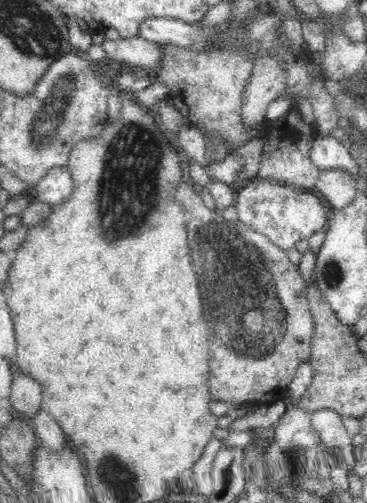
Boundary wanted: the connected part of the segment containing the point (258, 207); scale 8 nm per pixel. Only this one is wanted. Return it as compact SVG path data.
M254 178L236 187L235 208L238 221L264 234L280 249L290 250L298 240L309 239L314 232L326 227L329 221L326 208L312 191L265 178Z

